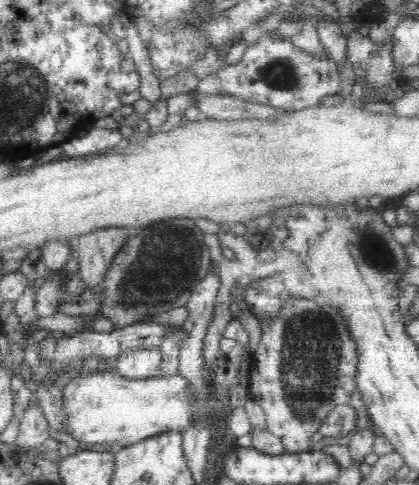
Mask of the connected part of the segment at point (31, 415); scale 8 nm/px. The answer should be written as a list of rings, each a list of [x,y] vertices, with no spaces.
[[[29,406],[23,412],[18,438],[14,443],[26,450],[37,449],[51,435],[54,435],[54,433],[45,419],[42,409],[38,406]]]

